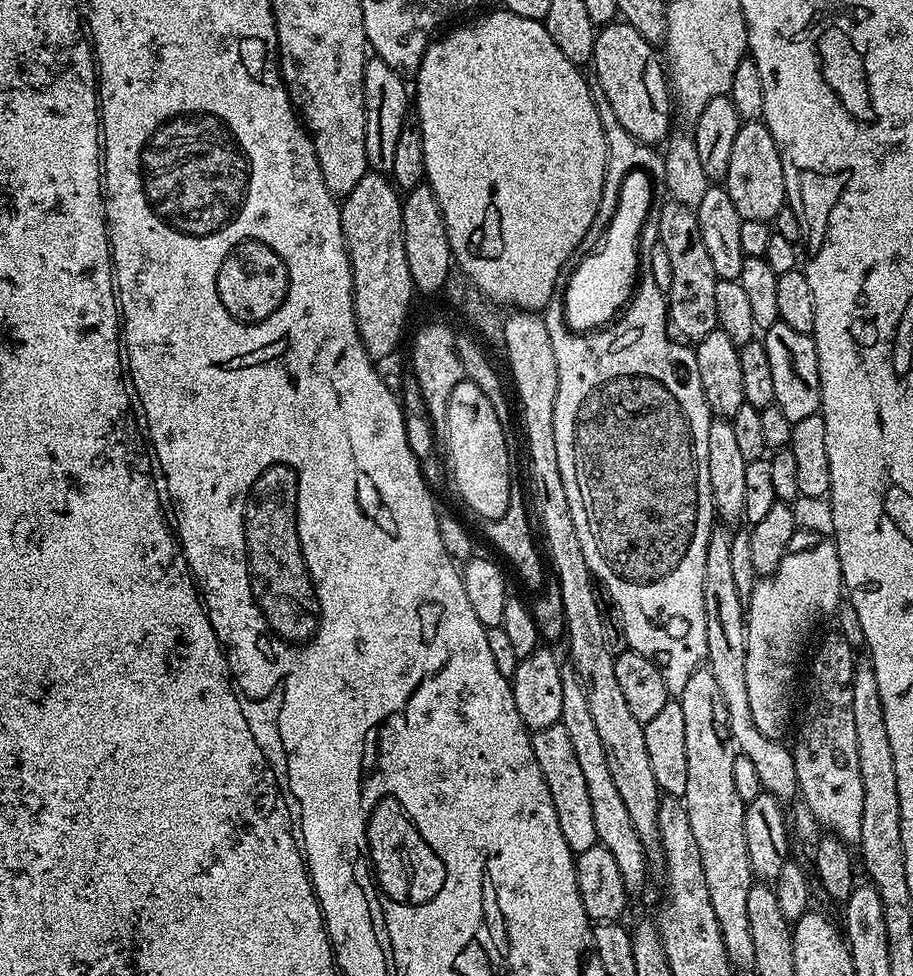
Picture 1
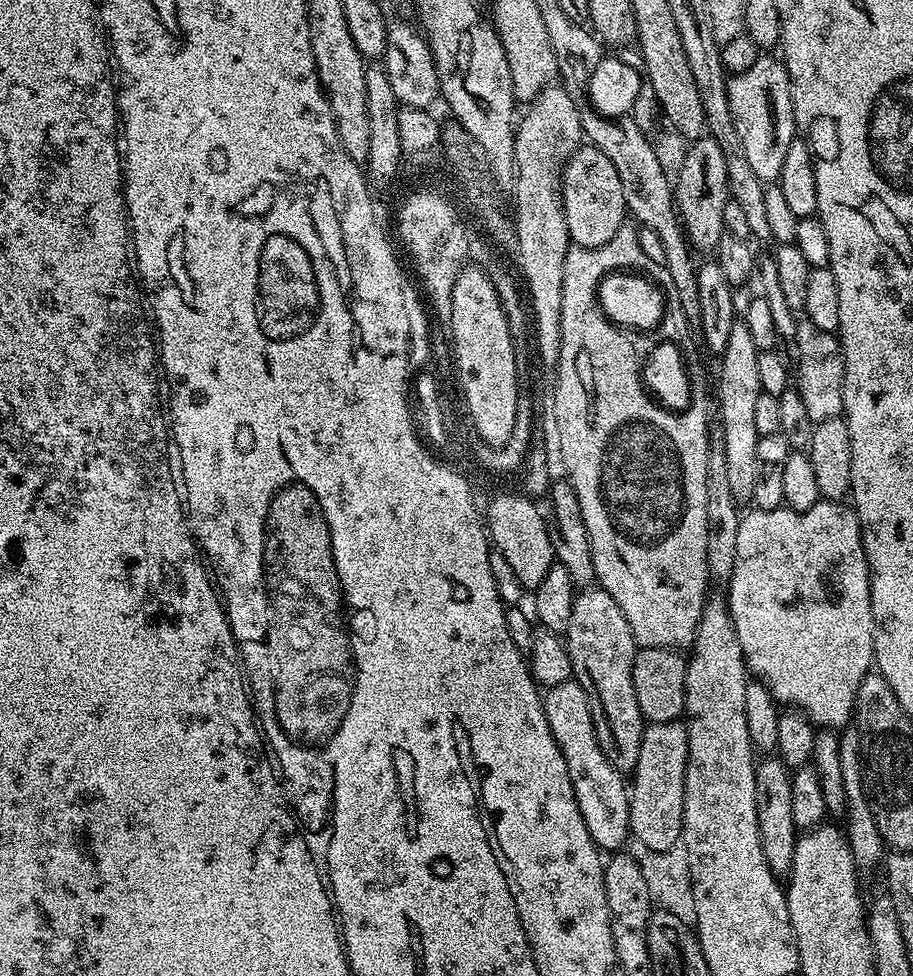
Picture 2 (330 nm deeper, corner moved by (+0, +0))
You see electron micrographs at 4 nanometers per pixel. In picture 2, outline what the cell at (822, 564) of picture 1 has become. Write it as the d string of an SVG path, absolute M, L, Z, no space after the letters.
M821 499L819 504L810 506L810 510L805 512L795 512L793 508L783 506L774 510L756 508L751 511L745 511L740 517L738 554L734 558L734 574L726 585L728 613L732 615L732 625L738 634L738 646L742 646L744 664L759 683L767 686L772 697L776 699L777 705L803 712L817 729L843 729L853 719L858 686L862 686L862 678L866 678L866 674L874 664L872 635L876 633L876 623L872 617L872 591L858 518L847 503L825 499Z

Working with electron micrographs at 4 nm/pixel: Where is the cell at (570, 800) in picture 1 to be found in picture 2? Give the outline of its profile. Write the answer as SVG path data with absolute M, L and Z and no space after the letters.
M573 678L547 689L542 699L546 722L550 722L550 734L554 734L554 742L558 742L562 758L566 758L566 770L574 786L574 798L578 802L582 822L586 822L586 830L597 848L615 854L630 840L630 788L625 777L608 761L606 754L602 754L602 746L598 746L586 690L582 690Z

